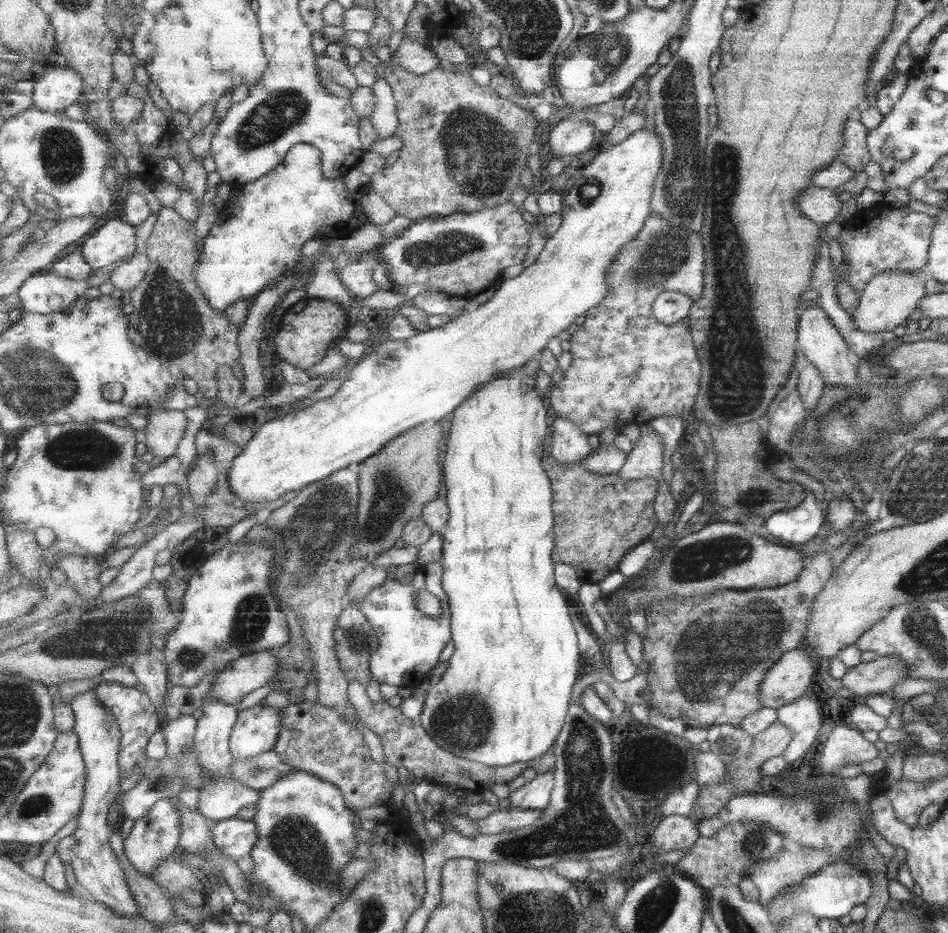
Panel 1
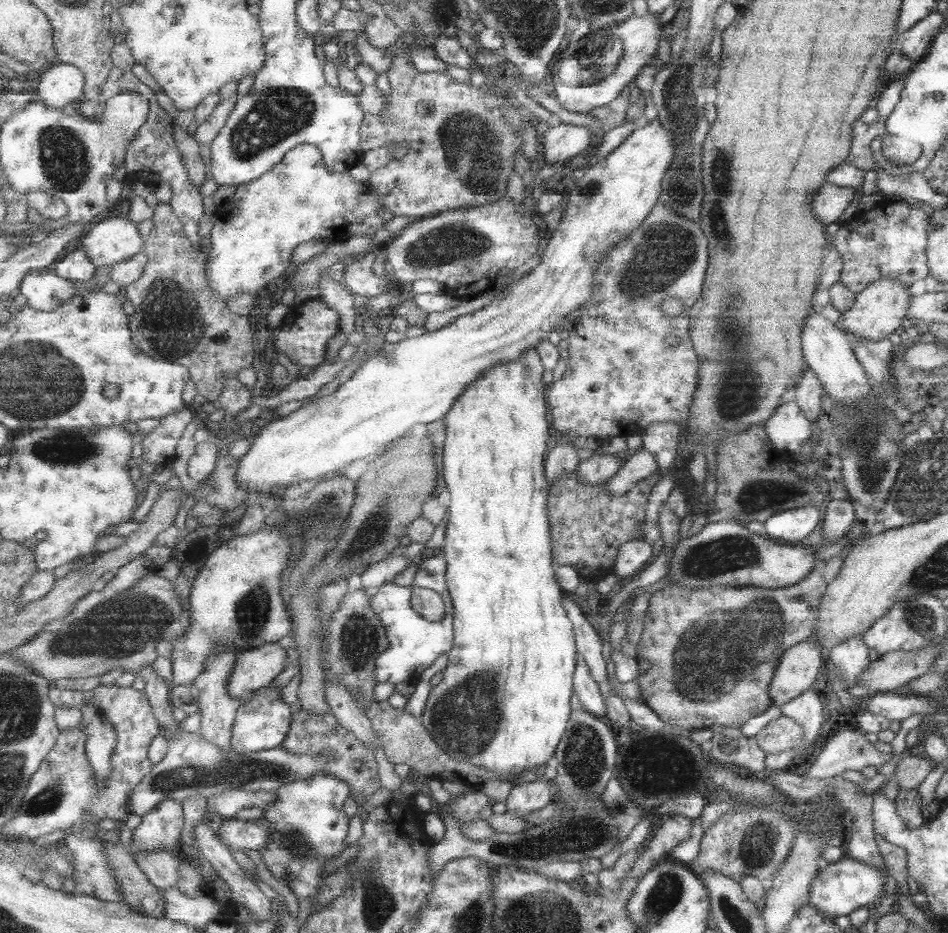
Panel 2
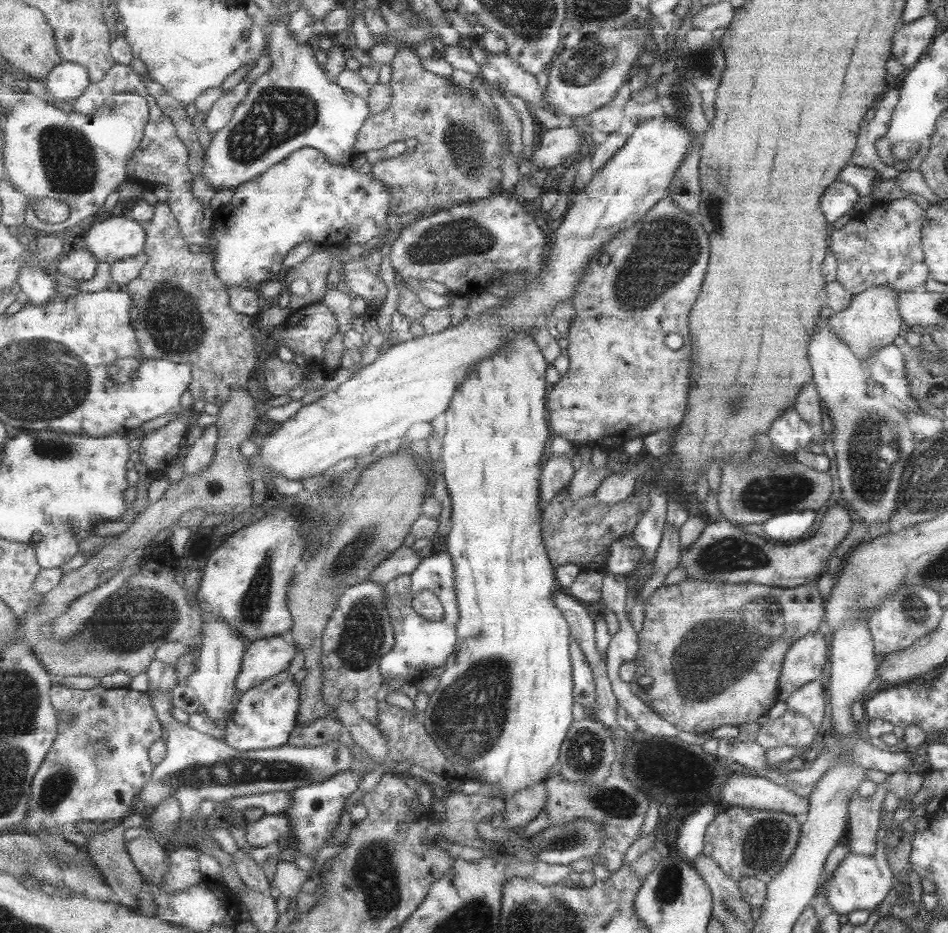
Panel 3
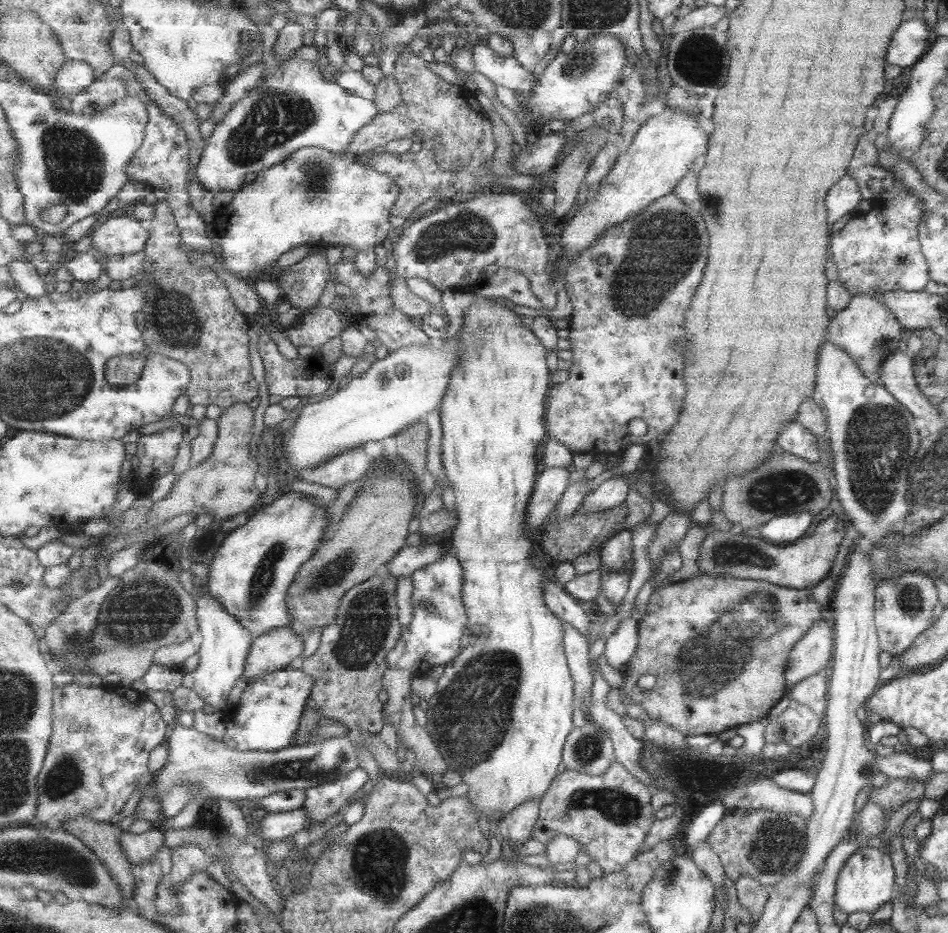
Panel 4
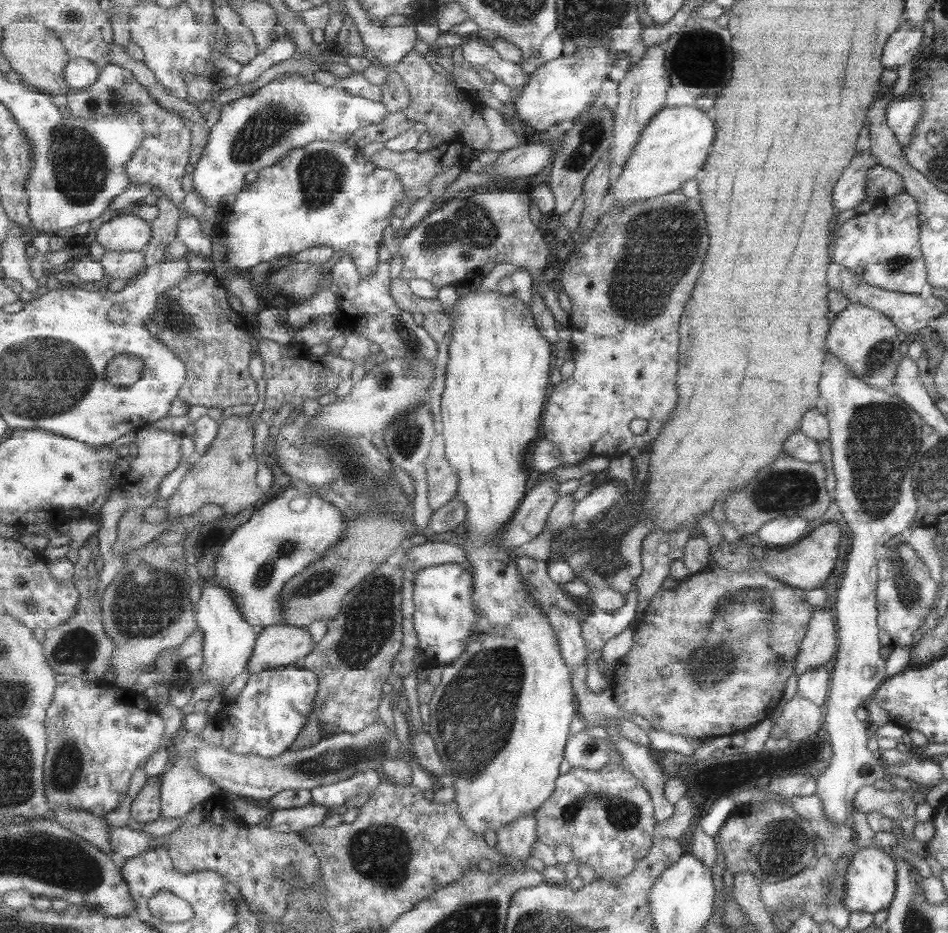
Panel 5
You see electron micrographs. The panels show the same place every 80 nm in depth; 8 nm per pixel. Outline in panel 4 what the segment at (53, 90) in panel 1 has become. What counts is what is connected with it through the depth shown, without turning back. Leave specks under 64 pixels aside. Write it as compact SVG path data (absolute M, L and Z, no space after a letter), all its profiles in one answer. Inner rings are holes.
M68 60L56 76L54 96L61 95L71 99L73 95L85 92L96 79L95 69L88 62Z

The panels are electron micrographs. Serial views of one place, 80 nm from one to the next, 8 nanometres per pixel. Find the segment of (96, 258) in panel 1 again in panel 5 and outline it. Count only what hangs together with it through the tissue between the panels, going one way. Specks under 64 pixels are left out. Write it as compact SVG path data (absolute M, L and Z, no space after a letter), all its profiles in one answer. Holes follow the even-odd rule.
M121 214L99 225L94 236L109 252L141 252L153 239L153 228L139 215Z

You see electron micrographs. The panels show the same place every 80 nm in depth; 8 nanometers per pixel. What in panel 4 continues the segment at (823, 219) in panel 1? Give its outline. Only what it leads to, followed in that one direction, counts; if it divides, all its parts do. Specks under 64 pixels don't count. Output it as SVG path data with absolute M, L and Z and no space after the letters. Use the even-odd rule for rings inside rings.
M845 174L831 186L824 198L824 205L828 207L828 223L834 223L843 215L856 209L862 196L854 178Z

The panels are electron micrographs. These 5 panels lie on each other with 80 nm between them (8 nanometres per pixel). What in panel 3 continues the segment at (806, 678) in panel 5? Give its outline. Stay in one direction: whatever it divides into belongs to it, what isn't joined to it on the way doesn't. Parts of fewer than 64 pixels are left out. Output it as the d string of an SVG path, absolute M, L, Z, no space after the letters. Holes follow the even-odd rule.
M820 679L808 682L785 700L786 710L807 718L817 729L823 718L823 688Z

